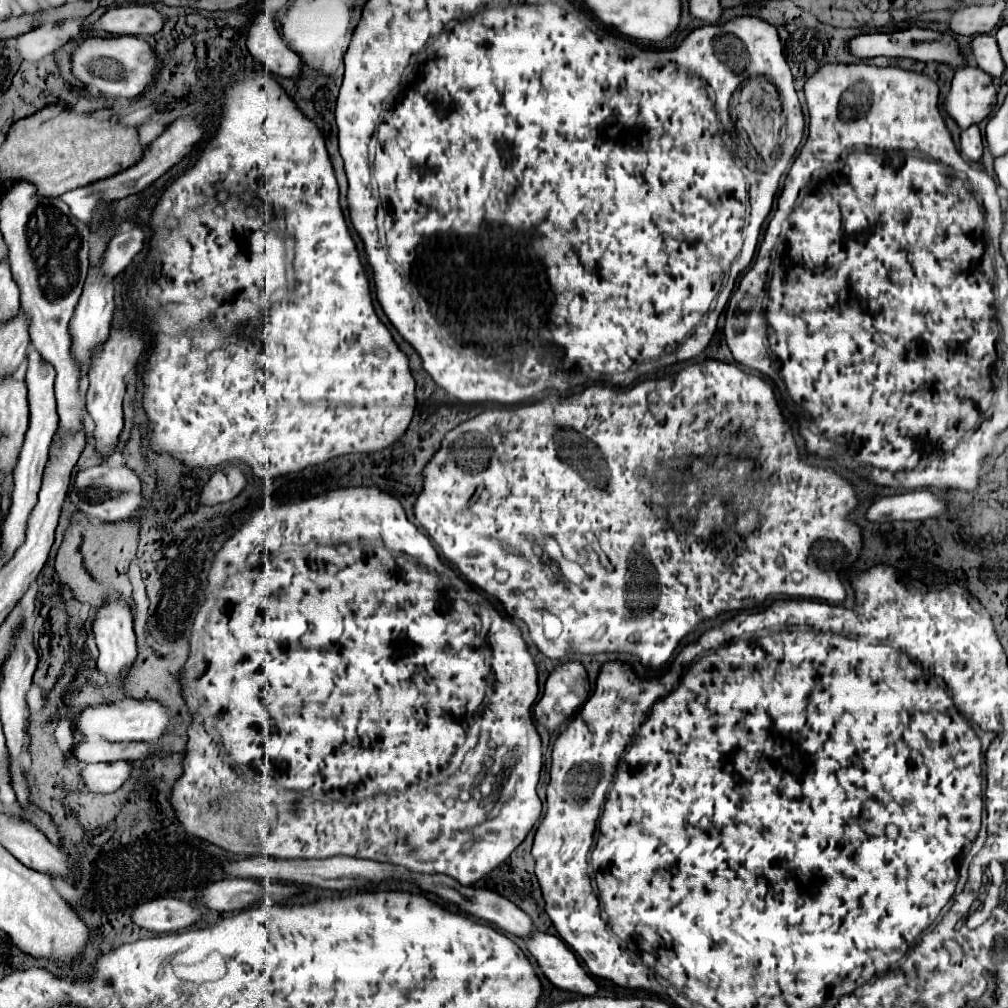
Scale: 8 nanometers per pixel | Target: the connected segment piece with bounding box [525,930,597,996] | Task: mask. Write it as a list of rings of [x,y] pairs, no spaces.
[[[535,930],[525,944],[551,984],[581,996],[593,996],[597,992],[597,982],[583,970],[561,938]]]

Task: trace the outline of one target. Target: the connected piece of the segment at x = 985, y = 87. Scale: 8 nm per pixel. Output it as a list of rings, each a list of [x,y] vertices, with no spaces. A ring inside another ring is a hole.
[[[971,66],[959,68],[955,72],[945,108],[963,130],[987,118],[995,104],[997,90],[989,74]]]

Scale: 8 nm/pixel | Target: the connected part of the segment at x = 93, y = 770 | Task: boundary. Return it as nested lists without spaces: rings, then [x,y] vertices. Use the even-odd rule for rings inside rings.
[[[129,762],[85,764],[81,768],[81,782],[89,792],[115,792],[131,774]]]

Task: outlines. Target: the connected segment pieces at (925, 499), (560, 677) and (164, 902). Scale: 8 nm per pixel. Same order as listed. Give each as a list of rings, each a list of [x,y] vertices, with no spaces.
[[[929,490],[903,492],[895,496],[885,496],[873,502],[865,514],[869,522],[893,522],[893,520],[923,520],[939,516],[945,510],[945,502],[935,498]]]
[[[581,660],[557,664],[545,684],[541,700],[535,704],[535,718],[549,732],[575,714],[589,698],[589,678]]]
[[[155,898],[147,900],[141,906],[135,906],[131,920],[133,924],[151,930],[155,934],[177,932],[201,918],[199,906],[187,904],[175,898]]]

